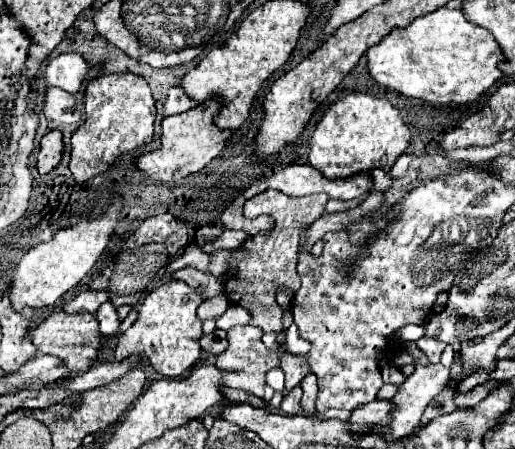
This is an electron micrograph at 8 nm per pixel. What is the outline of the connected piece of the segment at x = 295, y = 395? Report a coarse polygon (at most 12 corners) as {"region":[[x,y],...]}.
{"region":[[301,386],[291,388],[281,402],[281,410],[289,416],[303,414],[299,406]]}

